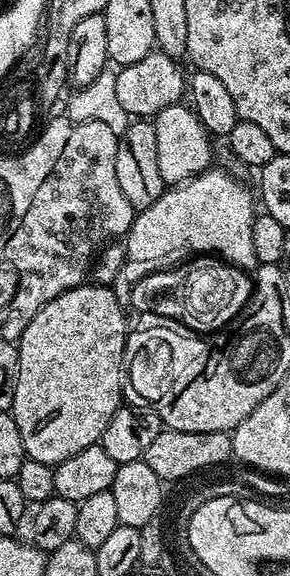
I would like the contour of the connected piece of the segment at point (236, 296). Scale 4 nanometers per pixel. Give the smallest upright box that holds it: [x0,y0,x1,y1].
[142,256,253,333]

